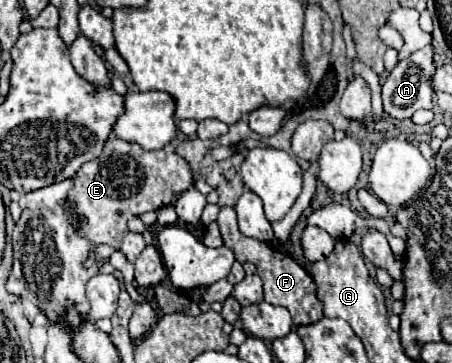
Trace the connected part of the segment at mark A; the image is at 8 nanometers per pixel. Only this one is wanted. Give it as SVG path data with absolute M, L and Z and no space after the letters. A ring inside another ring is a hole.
M431 44L409 54L407 58L399 60L383 84L383 108L385 108L385 112L395 120L407 120L413 116L413 112L417 112L421 108L425 108L425 110L433 108L433 90L429 86L431 74L435 74L433 46Z

